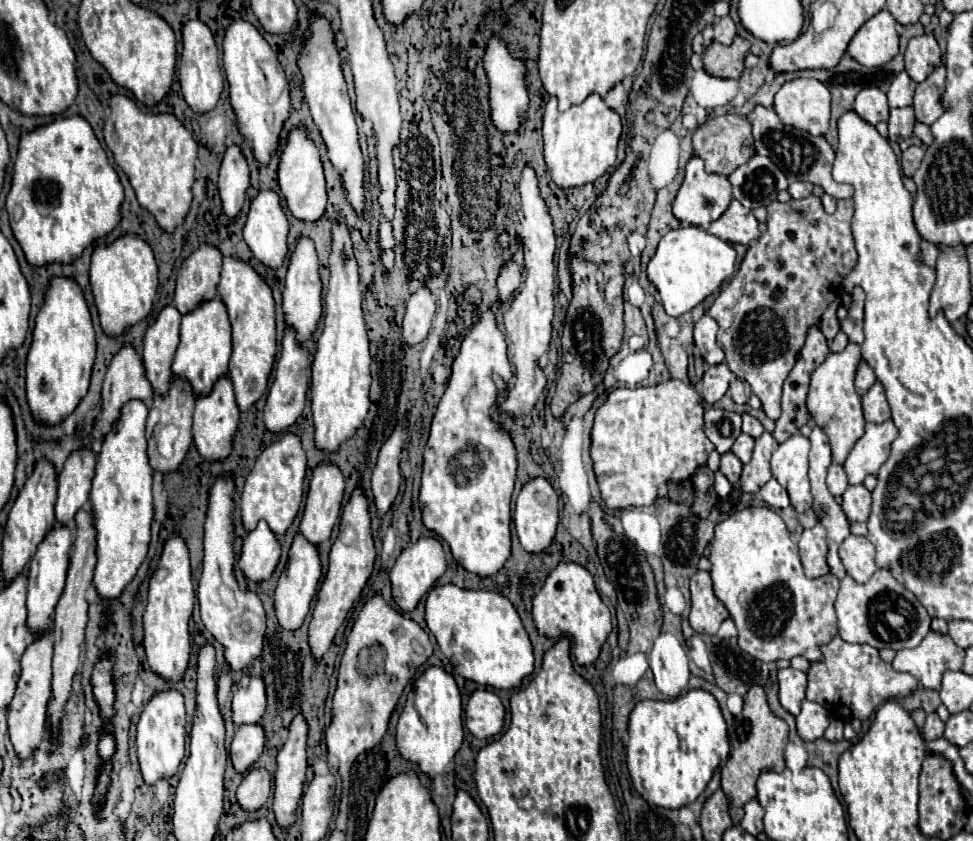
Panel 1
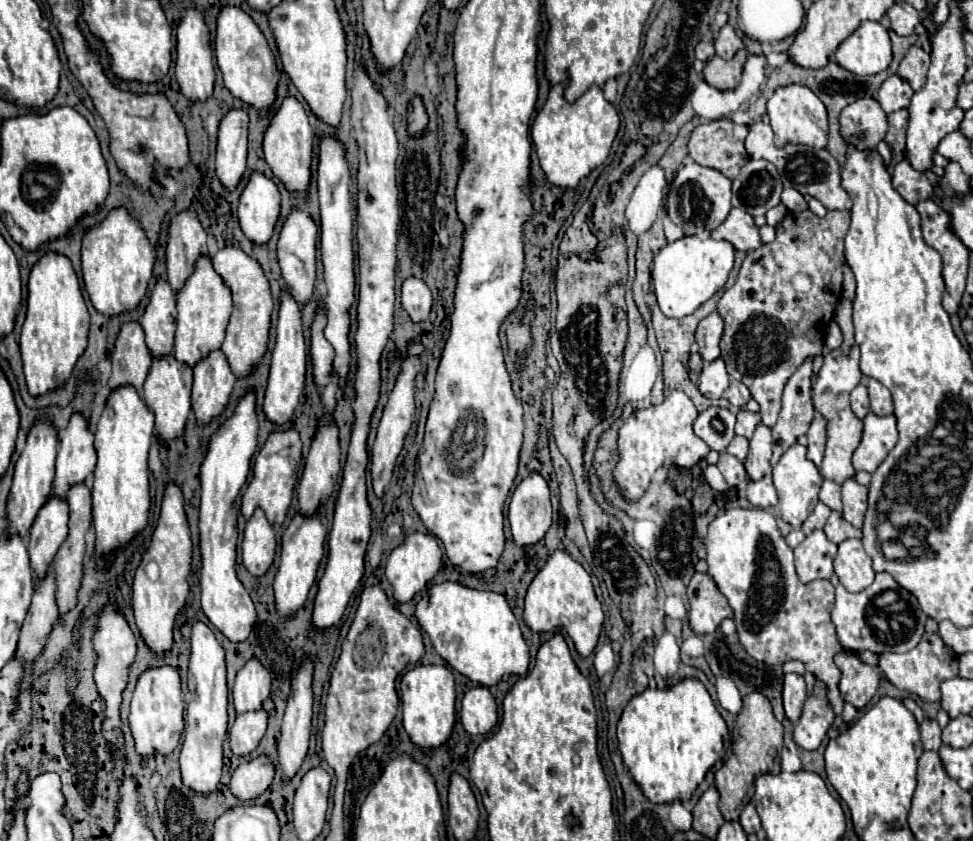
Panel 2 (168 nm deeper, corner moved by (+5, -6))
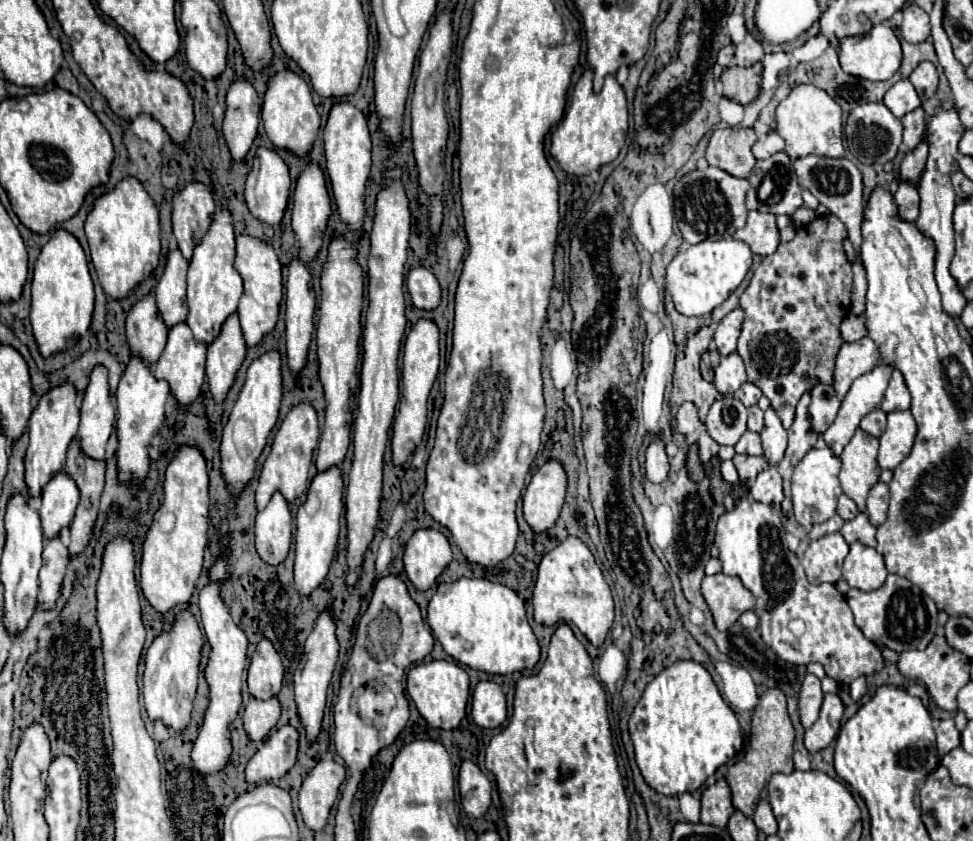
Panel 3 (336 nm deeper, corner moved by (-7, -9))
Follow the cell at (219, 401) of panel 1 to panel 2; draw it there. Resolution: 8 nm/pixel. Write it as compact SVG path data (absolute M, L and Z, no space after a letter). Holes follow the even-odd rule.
M221 349L211 351L205 359L197 361L193 373L195 379L191 403L197 423L205 425L211 421L211 417L223 413L235 383L235 375Z

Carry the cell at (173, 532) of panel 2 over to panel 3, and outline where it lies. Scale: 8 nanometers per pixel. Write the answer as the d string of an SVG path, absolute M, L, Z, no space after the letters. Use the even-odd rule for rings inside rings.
M179 448L165 472L165 496L153 526L147 532L141 558L141 590L149 604L165 614L177 604L187 604L203 570L209 524L209 478L197 448Z

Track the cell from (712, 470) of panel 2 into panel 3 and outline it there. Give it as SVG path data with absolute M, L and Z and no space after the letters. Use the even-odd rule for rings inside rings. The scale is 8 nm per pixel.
M727 460L727 462L721 464L721 474L723 474L723 480L729 482L729 484L737 484L737 482L739 482L737 470L735 470L735 466L733 466L731 460Z

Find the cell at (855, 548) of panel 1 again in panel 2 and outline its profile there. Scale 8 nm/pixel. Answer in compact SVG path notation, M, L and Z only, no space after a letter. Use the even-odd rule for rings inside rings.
M847 539L833 559L835 573L847 591L863 591L875 579L871 557L863 551L861 539Z

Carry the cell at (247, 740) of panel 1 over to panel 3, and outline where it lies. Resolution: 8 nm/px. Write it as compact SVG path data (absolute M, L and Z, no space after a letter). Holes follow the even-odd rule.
M251 698L245 712L243 712L243 724L245 732L251 742L263 742L267 740L269 732L275 728L277 720L281 716L281 706L277 698L269 698L265 702Z

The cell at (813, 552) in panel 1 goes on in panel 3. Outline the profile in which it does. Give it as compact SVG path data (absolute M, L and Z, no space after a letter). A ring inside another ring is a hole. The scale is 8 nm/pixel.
M841 532L827 534L811 542L801 560L809 582L811 584L823 584L823 582L835 584L841 578L841 566L843 566L847 552L849 552L849 544L841 536Z

